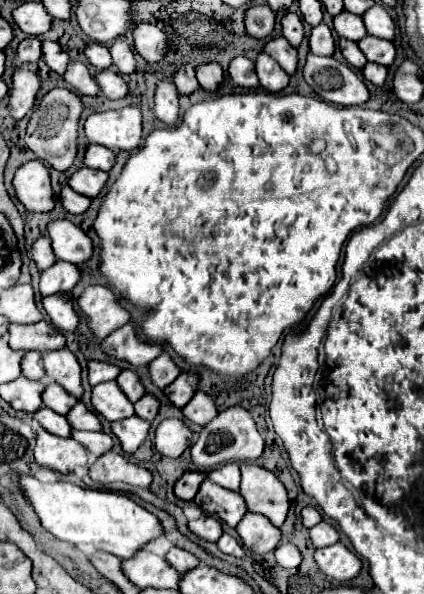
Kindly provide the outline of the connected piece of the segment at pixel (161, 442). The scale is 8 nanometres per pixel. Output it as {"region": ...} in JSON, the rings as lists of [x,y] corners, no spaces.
{"region":[[[166,419],[156,427],[154,447],[164,457],[180,457],[192,441],[192,431],[178,419]]]}

